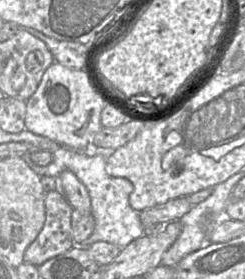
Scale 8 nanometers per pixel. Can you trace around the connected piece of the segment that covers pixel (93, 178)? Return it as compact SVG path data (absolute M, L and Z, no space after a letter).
M92 141L84 150L73 150L59 144L59 148L52 153L53 160L48 166L38 165L39 168L34 166L35 172L40 176L58 177L64 170L70 170L87 188L91 198L95 227L93 233L77 245L81 248L89 248L98 241L105 241L123 248L144 235L139 212L129 203L129 196L134 190L132 182L126 178L112 177L105 170L109 152L113 151L98 150L93 146Z

